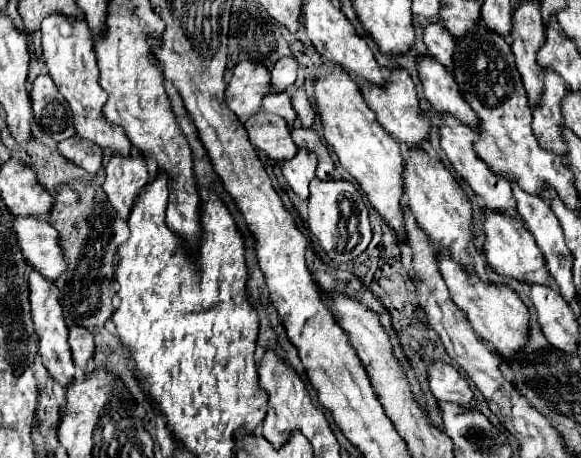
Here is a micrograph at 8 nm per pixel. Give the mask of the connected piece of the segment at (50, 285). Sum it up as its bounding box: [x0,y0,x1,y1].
[30,270,74,388]

